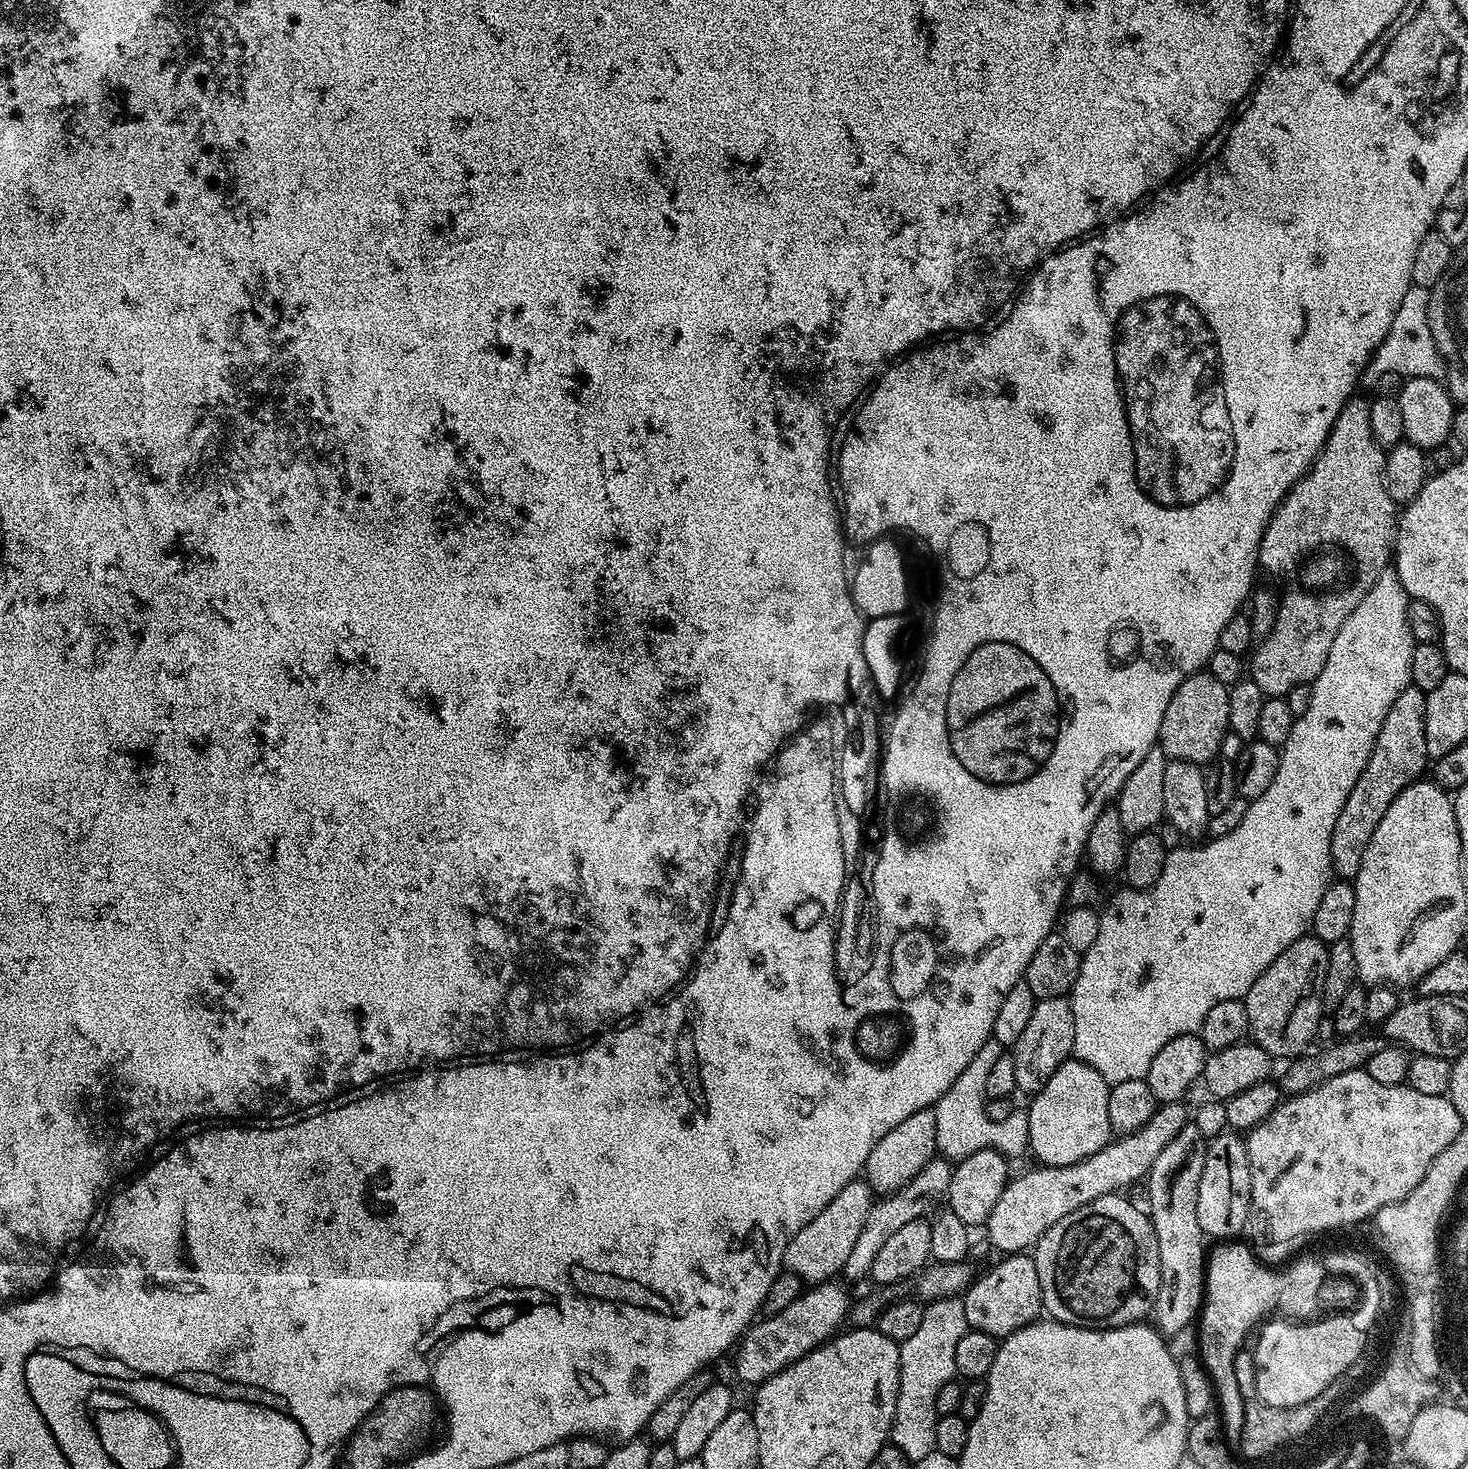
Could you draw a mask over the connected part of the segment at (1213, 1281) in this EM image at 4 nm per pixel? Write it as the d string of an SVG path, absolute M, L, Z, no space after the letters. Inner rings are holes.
M1220 1242L1215 1245L1217 1248L1214 1249L1213 1252L1211 1249L1210 1255L1207 1257L1206 1260L1206 1287L1204 1290L1204 1302L1200 1309L1200 1315L1198 1317L1198 1328L1200 1324L1200 1349L1198 1349L1198 1355L1201 1364L1204 1365L1204 1369L1207 1370L1208 1376L1212 1380L1212 1387L1215 1388L1216 1390L1218 1415L1220 1418L1220 1423L1224 1429L1224 1439L1229 1442L1239 1441L1240 1435L1242 1434L1242 1430L1243 1430L1244 1405L1246 1402L1242 1398L1242 1390L1238 1390L1238 1377L1236 1377L1234 1374L1234 1362L1236 1361L1236 1355L1238 1355L1238 1353L1240 1353L1242 1349L1245 1347L1244 1335L1246 1335L1247 1332L1250 1331L1252 1327L1254 1327L1253 1329L1255 1329L1257 1325L1259 1325L1261 1322L1267 1321L1269 1317L1271 1317L1273 1313L1275 1313L1272 1311L1274 1311L1275 1308L1279 1306L1279 1304L1288 1304L1288 1308L1292 1312L1310 1311L1312 1308L1312 1303L1314 1305L1317 1303L1318 1300L1317 1292L1320 1288L1320 1285L1323 1284L1323 1282L1325 1282L1326 1280L1326 1273L1323 1267L1316 1265L1315 1268L1315 1266L1312 1265L1311 1262L1308 1260L1298 1261L1297 1264L1293 1266L1293 1268L1288 1268L1285 1270L1285 1272L1275 1272L1275 1270L1272 1269L1275 1267L1269 1266L1267 1263L1261 1262L1256 1256L1256 1253L1252 1251L1251 1247L1249 1247L1247 1243L1244 1242L1241 1242L1241 1244L1236 1244L1236 1243L1240 1243L1240 1242Z

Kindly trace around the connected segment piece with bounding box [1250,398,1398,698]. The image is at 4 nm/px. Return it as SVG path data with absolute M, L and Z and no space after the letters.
M1353 398L1344 403L1344 409L1338 414L1335 426L1330 430L1328 441L1320 451L1312 467L1286 493L1275 514L1266 526L1260 543L1259 567L1264 568L1304 568L1308 564L1308 555L1316 552L1312 564L1316 568L1333 568L1336 573L1332 580L1324 584L1328 596L1311 596L1304 592L1286 595L1276 604L1276 621L1272 633L1263 637L1264 644L1255 649L1250 656L1250 678L1268 698L1287 697L1294 686L1312 685L1322 674L1326 658L1330 658L1330 646L1338 638L1338 630L1350 618L1350 614L1366 598L1368 591L1378 582L1383 572L1389 571L1390 561L1396 546L1398 527L1398 506L1390 498L1384 481L1385 449L1372 436L1370 430L1369 401Z

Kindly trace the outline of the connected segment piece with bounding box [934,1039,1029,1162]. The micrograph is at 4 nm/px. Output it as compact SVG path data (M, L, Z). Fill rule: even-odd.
M994 1039L987 1040L982 1046L982 1050L978 1050L978 1054L974 1054L974 1058L970 1058L970 1066L966 1066L966 1070L962 1070L962 1074L958 1074L958 1078L954 1078L950 1090L946 1090L946 1094L942 1094L942 1098L938 1098L938 1102L934 1106L936 1151L941 1157L959 1162L970 1154L987 1148L994 1148L1009 1158L1015 1158L1015 1156L1029 1151L1027 1123L995 1124L990 1122L990 1118L986 1118L986 1106L989 1102L986 1094L986 1081L990 1069L998 1063L998 1058L1005 1055L1005 1052L1005 1045L999 1044Z

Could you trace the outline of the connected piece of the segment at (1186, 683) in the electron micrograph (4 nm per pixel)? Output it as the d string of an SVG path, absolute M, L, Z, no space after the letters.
M1206 670L1197 672L1195 676L1188 676L1181 682L1178 690L1174 690L1174 698L1170 698L1166 706L1160 727L1158 744L1163 748L1165 756L1199 766L1211 765L1220 756L1222 738L1230 730L1228 690L1229 685L1218 682L1218 678L1214 678Z

